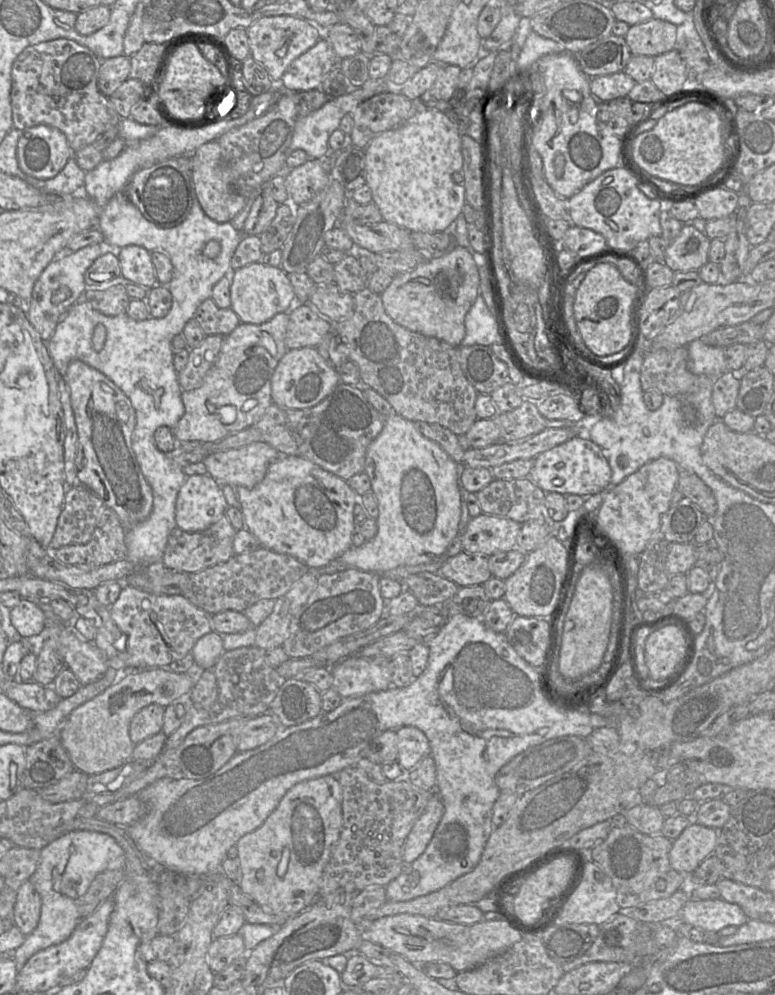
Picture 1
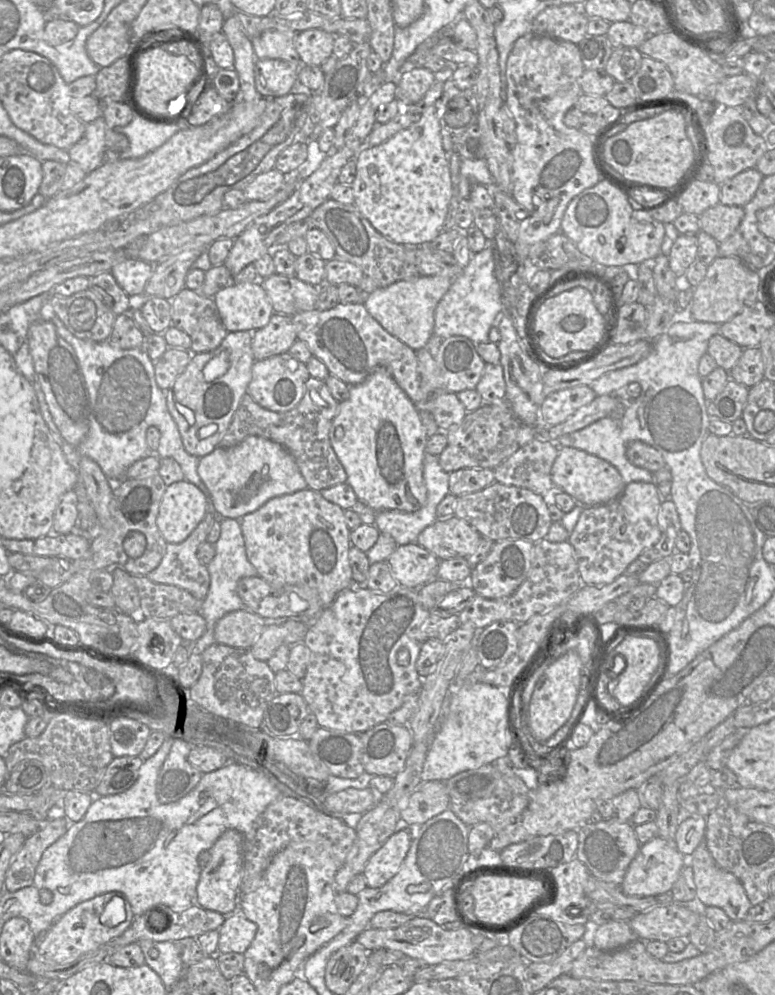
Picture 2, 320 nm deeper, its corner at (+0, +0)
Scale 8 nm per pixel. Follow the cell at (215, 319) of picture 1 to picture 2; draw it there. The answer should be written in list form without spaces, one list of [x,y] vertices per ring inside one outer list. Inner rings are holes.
[[[183,287],[170,302],[171,324],[189,335],[191,339],[190,351],[192,354],[212,351],[221,344],[228,331],[222,324],[213,297],[203,296],[199,291]]]

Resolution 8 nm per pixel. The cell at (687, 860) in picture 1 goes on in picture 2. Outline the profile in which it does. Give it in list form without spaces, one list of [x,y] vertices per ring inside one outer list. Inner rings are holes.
[[[656,837],[641,845],[639,852],[628,866],[620,887],[625,894],[630,896],[668,894],[687,862],[688,858],[677,850],[674,842]]]

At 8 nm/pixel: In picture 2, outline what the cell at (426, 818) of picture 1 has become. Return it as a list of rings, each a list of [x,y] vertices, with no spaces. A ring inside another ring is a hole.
[[[413,827],[401,828],[370,857],[363,871],[369,888],[382,887],[398,873],[412,840]]]

